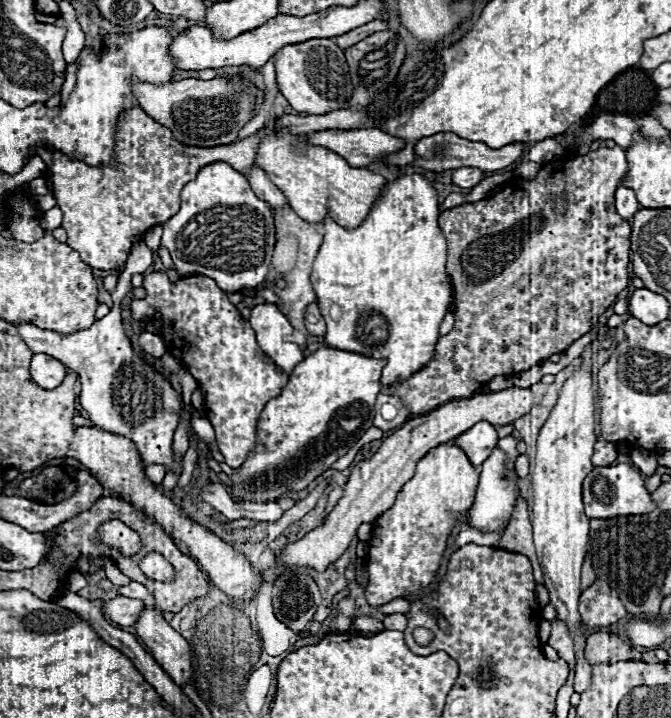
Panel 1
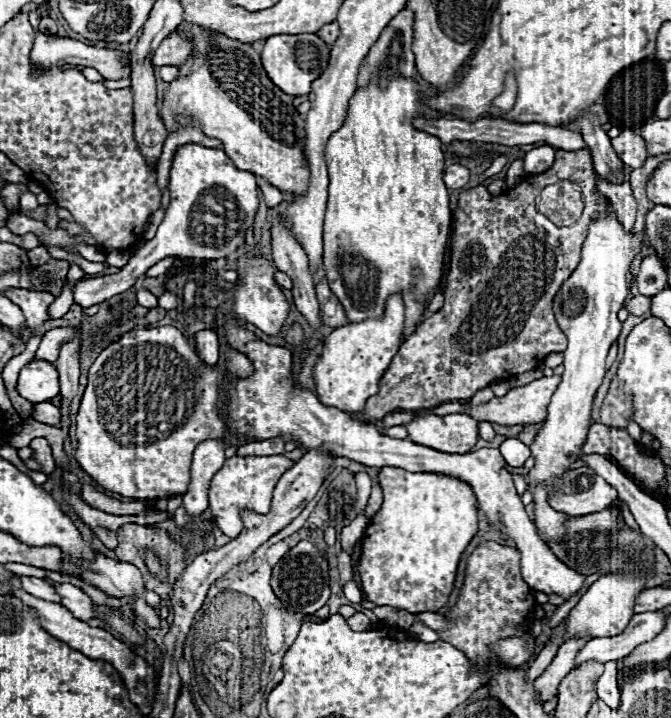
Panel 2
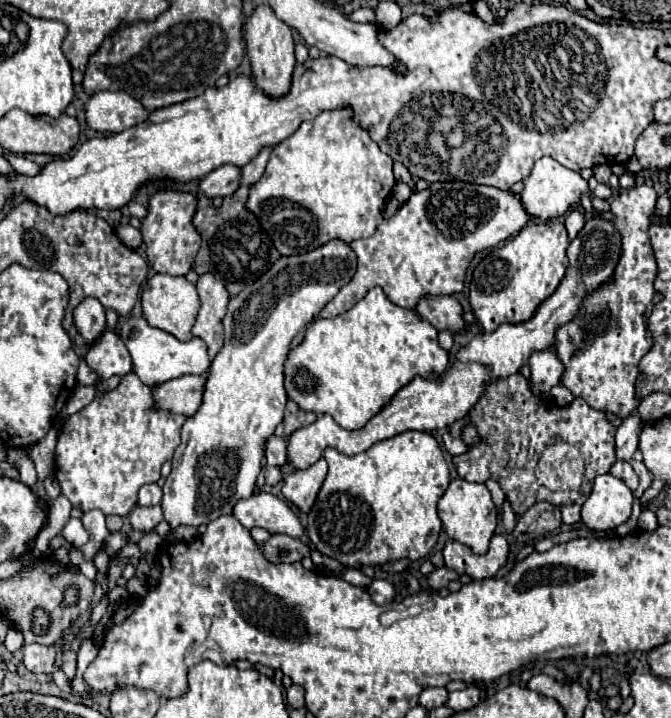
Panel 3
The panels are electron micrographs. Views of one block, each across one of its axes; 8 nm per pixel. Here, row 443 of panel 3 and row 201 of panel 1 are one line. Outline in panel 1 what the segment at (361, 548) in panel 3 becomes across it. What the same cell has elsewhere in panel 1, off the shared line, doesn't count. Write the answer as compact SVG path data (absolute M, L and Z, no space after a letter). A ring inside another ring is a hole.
M412 174L384 188L360 228L346 230L332 220L324 220L326 234L314 260L312 284L326 322L326 346L388 360L380 378L386 388L408 380L434 358L434 346L440 338L438 326L452 304L452 286L446 274L446 240L438 228L438 214L436 190L422 174Z

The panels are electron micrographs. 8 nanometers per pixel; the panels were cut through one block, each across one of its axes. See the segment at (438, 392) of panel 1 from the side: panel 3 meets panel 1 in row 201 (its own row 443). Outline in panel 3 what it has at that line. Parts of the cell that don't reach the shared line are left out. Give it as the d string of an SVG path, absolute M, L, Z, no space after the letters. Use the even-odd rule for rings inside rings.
M520 372L484 384L484 392L480 400L472 406L468 418L478 428L480 444L470 448L462 456L454 456L454 466L460 478L468 482L486 482L488 478L498 480L518 516L540 500L546 500L554 506L584 504L590 496L592 480L598 474L606 474L616 462L614 458L616 426L606 418L604 412L590 408L580 398L576 398L572 404L564 408L546 406L530 392L528 380ZM556 442L578 446L584 458L584 478L578 490L550 490L538 484L536 468L540 456L548 446Z

